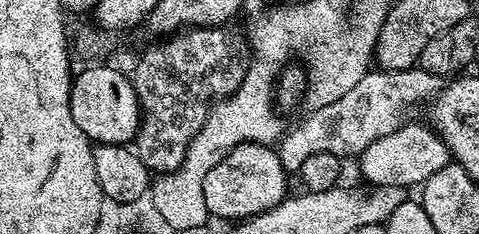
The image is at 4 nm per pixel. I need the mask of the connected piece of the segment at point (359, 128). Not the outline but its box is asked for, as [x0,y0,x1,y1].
[276,66,442,173]

